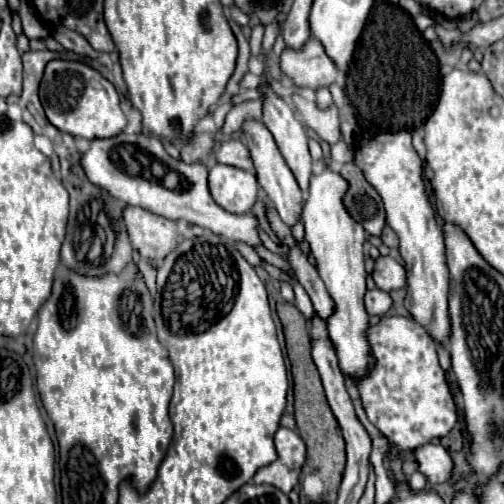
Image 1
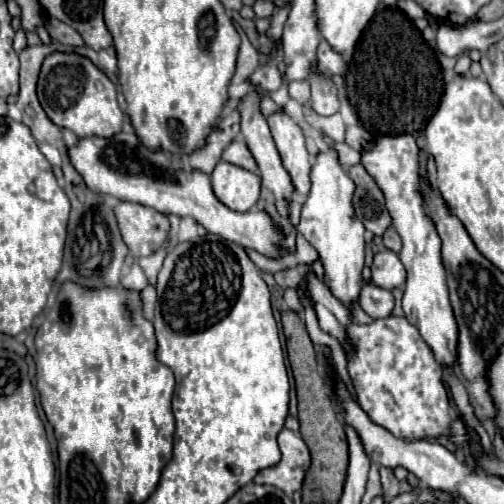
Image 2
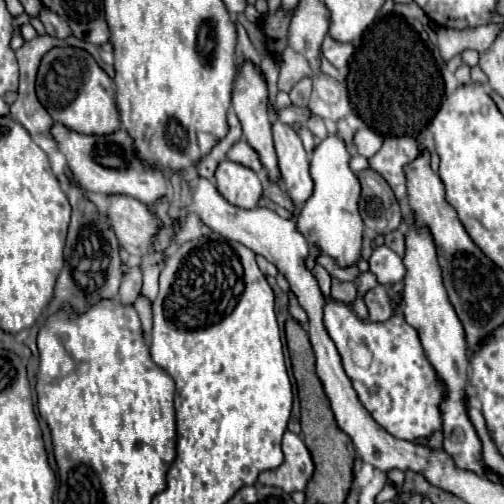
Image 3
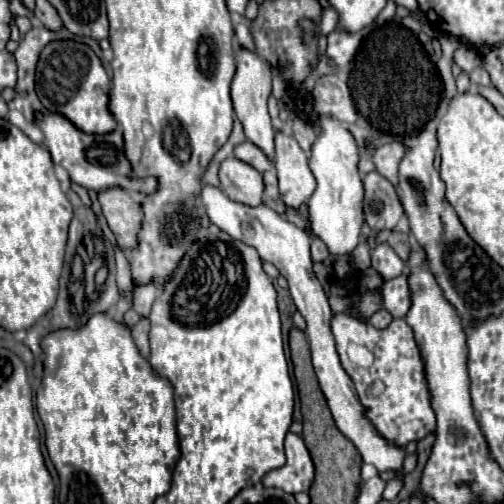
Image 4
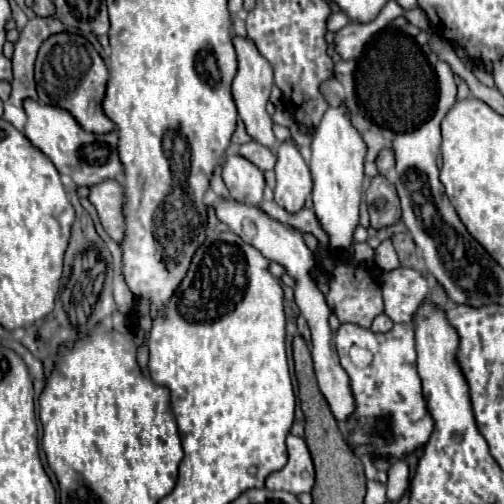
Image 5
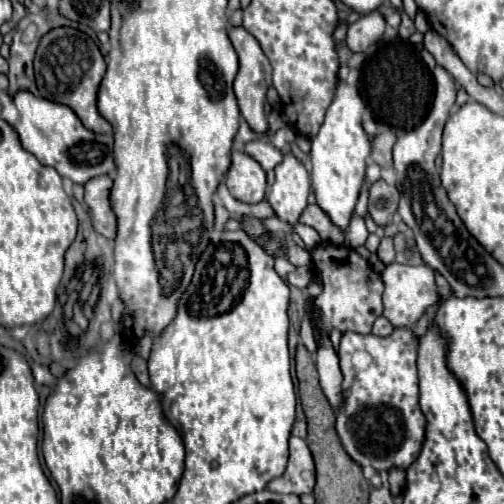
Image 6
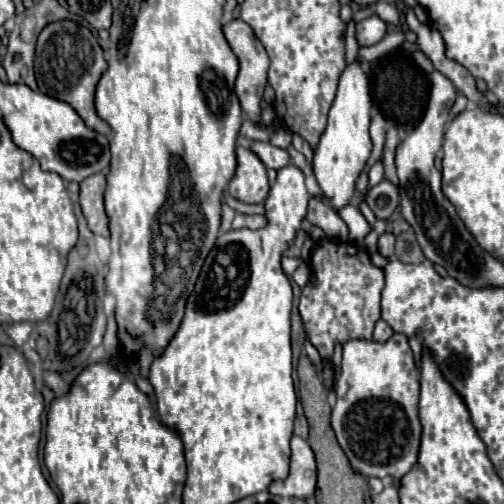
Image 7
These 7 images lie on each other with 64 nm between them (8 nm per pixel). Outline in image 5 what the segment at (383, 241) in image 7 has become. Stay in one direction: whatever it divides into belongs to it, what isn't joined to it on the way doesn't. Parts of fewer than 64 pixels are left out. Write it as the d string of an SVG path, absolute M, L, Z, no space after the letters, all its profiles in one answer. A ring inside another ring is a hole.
M384 240L374 252L376 252L374 254L374 260L376 260L376 264L382 270L394 270L394 268L400 266L398 264L398 258L396 258L396 250L394 250L394 246L392 246L390 240Z

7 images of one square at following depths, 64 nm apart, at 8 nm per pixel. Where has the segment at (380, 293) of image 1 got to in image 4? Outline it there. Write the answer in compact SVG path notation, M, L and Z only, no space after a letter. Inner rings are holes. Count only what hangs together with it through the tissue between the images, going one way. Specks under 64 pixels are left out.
M378 310L372 318L370 318L370 324L374 326L374 328L380 328L380 330L384 330L384 328L388 328L388 324L392 322L392 316L390 316L390 312L388 310Z

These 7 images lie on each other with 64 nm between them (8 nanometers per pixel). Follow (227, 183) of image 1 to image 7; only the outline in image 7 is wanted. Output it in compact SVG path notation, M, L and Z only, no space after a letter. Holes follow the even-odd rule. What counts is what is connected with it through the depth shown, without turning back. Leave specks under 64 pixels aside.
M244 146L236 148L238 168L228 184L228 192L244 204L262 204L268 198L270 184L262 160Z

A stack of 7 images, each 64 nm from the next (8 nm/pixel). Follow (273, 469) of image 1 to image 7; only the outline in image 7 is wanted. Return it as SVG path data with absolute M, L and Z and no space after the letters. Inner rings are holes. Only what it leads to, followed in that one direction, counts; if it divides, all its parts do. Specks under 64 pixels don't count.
M294 436L290 442L292 460L290 460L290 474L286 480L272 482L268 492L276 496L290 496L308 500L314 496L316 490L316 460L310 444L304 438Z

